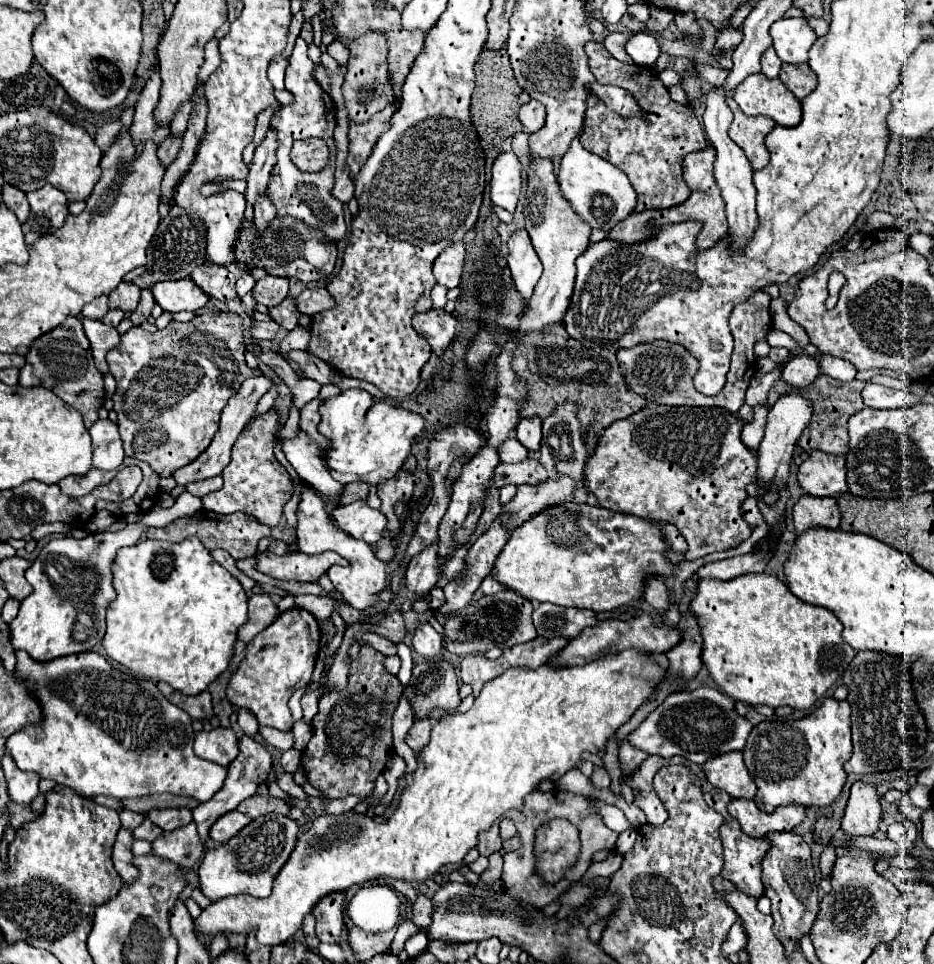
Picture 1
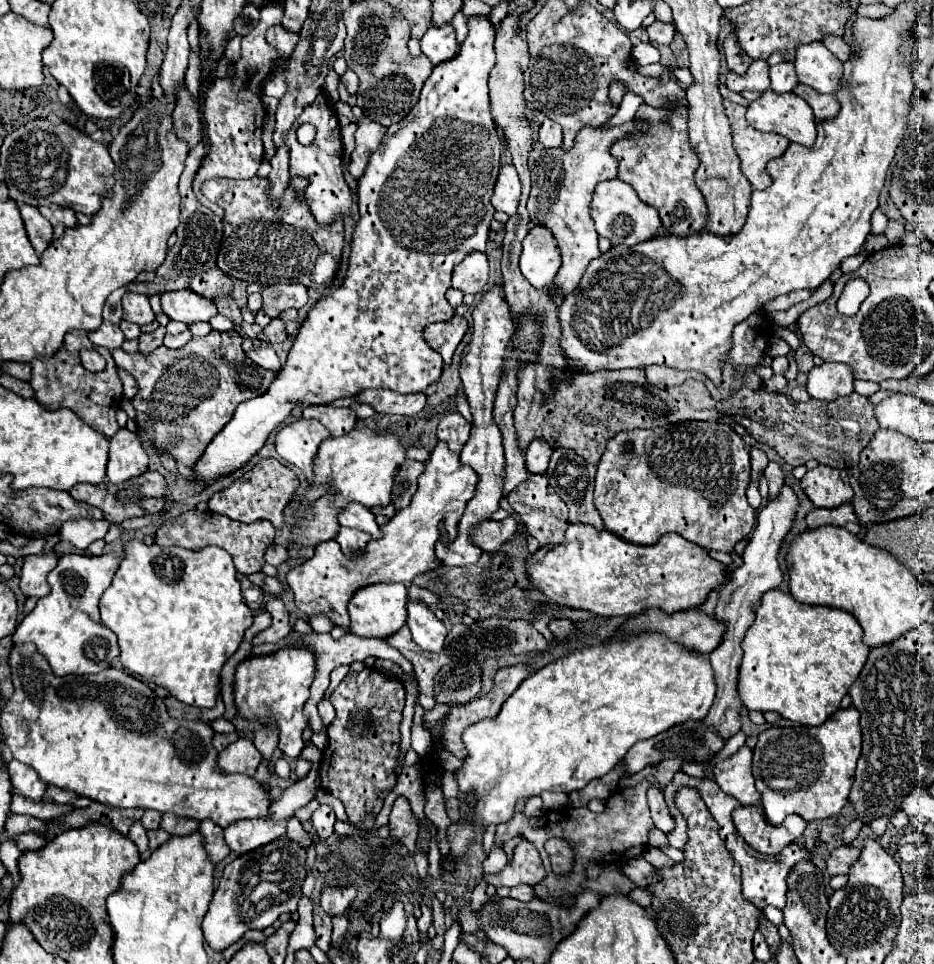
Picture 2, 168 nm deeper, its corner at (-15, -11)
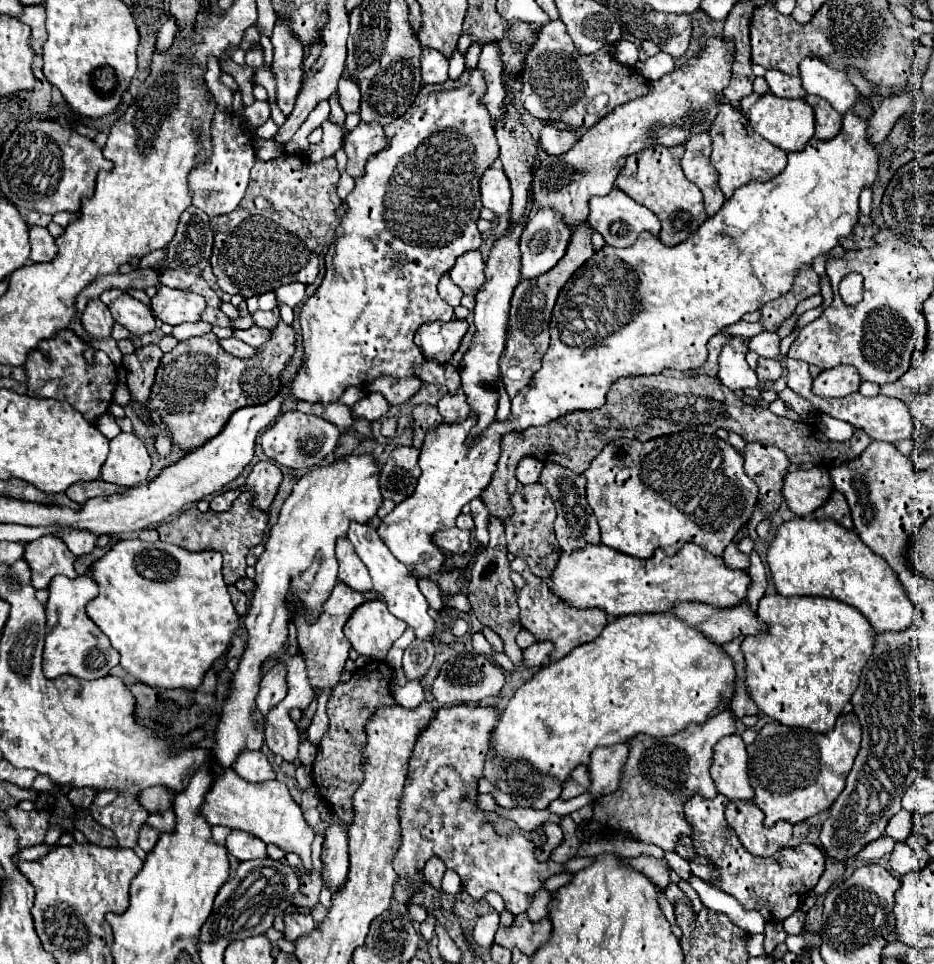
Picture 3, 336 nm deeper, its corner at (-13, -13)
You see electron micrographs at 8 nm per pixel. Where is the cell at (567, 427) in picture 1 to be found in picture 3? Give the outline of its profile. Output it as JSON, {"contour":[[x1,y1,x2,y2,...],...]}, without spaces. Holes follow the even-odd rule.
{"contour":[[548,462,542,470,540,484,550,492,552,500,556,504,556,510,558,510,554,530,556,530,560,550,572,552,574,548,582,548,584,544,600,544,600,528,598,528,596,516,594,516,594,512,586,500,586,478,584,478,584,474,576,474,570,468]]}

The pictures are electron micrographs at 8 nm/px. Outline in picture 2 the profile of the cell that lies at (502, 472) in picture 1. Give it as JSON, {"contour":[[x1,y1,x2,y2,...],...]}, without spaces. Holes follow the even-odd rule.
{"contour":[[530,474,526,482,520,482,516,490,508,494,508,504,512,506,512,512,516,514,516,520,524,530,520,530,522,536,536,538,538,546,546,544,560,544,564,538,564,532,568,528,568,508,562,502,562,498,556,494,556,490,548,484,548,478,542,474]]}

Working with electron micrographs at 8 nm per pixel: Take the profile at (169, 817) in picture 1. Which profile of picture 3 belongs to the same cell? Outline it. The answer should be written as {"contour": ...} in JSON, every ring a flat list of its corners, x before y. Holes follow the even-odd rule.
{"contour":[[168,808,168,812,162,812,162,814,154,814,154,816,150,816,150,818,148,818,148,826,156,828,158,832,172,834,172,832,174,832,174,826,176,826,174,810]]}

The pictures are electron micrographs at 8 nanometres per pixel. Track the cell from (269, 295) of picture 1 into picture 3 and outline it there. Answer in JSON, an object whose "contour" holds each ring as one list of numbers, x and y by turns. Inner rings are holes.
{"contour":[[290,284,290,286,282,286,276,290,276,298,278,298,278,306,286,304,290,308,296,308,302,300,304,300,304,284]]}

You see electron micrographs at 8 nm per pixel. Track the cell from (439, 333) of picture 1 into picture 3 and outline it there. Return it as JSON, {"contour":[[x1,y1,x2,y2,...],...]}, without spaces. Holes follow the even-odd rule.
{"contour":[[458,318,450,322,430,322,416,332,414,342,424,352,426,360,446,364,452,358,452,354,458,350,466,330,468,330,468,322]]}

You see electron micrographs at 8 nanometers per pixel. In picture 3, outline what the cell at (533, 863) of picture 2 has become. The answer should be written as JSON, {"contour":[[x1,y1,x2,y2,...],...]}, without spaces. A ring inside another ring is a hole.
{"contour":[[466,704,450,706,450,708,442,706,436,710,434,720,430,720,428,728,420,734,408,764,408,780,400,800,400,846,394,858,398,888,394,888,394,900,408,902,408,898,420,890,420,884,414,880,414,872,422,870,432,854,436,854,446,864,446,868,454,870,462,878,464,888,474,900,484,898,488,890,494,890,504,898,506,908,512,914,524,912,532,902,534,894,542,888,544,880,564,870,564,864,556,864,554,860,548,862,536,860,536,846,526,836,522,834,498,836,492,824,486,820,484,812,474,804,474,798,478,796,476,782,484,774,484,760,486,754,490,752,490,734,496,722,498,722,498,710,494,706,488,708,466,706],[408,878,412,878,414,888,410,888]]}

